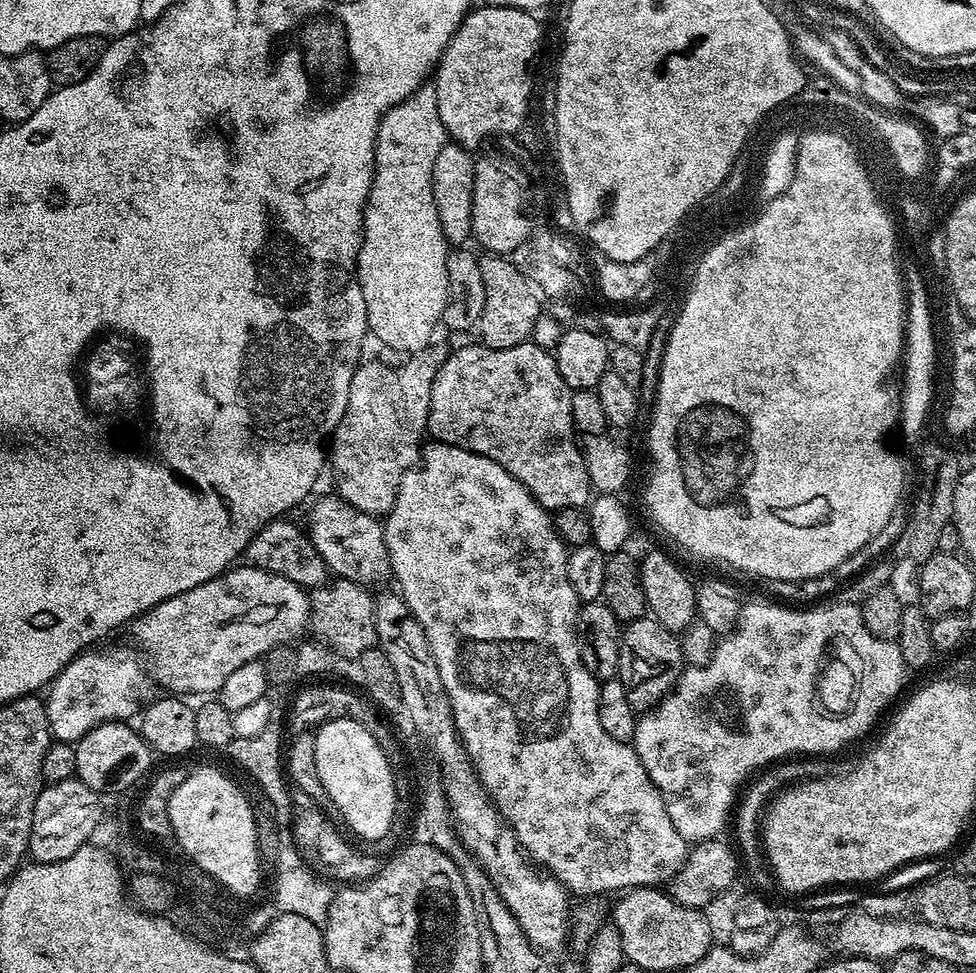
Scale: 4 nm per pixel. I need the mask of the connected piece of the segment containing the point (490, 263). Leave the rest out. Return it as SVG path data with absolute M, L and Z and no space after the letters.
M481 255L480 269L486 302L482 302L482 314L475 327L475 331L480 332L479 343L494 350L506 350L525 343L534 330L534 318L538 318L542 311L541 297L507 255Z

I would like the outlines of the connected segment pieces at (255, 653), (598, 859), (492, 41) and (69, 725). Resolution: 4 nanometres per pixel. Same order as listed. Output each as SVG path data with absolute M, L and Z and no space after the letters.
M233 567L174 598L166 598L166 602L154 606L131 625L130 631L140 643L139 651L152 659L151 671L159 687L161 684L164 690L172 694L219 693L222 682L226 682L226 678L230 678L230 673L238 670L238 666L246 666L246 662L263 658L267 652L274 650L274 646L299 641L299 636L304 630L306 632L309 627L309 593L303 587L264 569L240 567Z
M439 442L429 445L429 448L427 445L423 449L420 463L402 478L394 506L383 517L384 541L392 576L397 584L395 587L426 634L434 662L438 666L438 674L442 678L442 686L452 707L452 721L464 745L464 752L476 770L476 777L488 792L503 823L512 827L517 842L524 847L523 855L533 865L562 882L573 897L600 898L596 896L603 892L619 893L621 890L667 885L688 861L690 844L682 838L682 834L678 834L678 830L674 830L674 822L670 822L670 814L666 814L664 799L660 797L654 782L650 782L635 747L610 738L610 734L602 730L602 722L598 722L600 684L590 674L590 670L586 670L576 641L578 601L568 573L569 549L552 525L549 509L543 508L526 490L526 486L522 486L522 482L518 482L518 478L511 476L505 468L498 466L498 462L471 452L468 448Z
M473 7L457 26L452 41L440 53L440 62L434 69L438 118L442 118L445 133L463 148L476 144L488 132L498 135L501 131L519 130L525 96L528 96L528 56L542 40L542 27L532 16L535 15L531 11L522 8Z
M103 648L74 657L47 689L48 725L55 739L78 742L100 724L131 721L153 699L154 680L146 668L144 673L141 657L128 648Z

